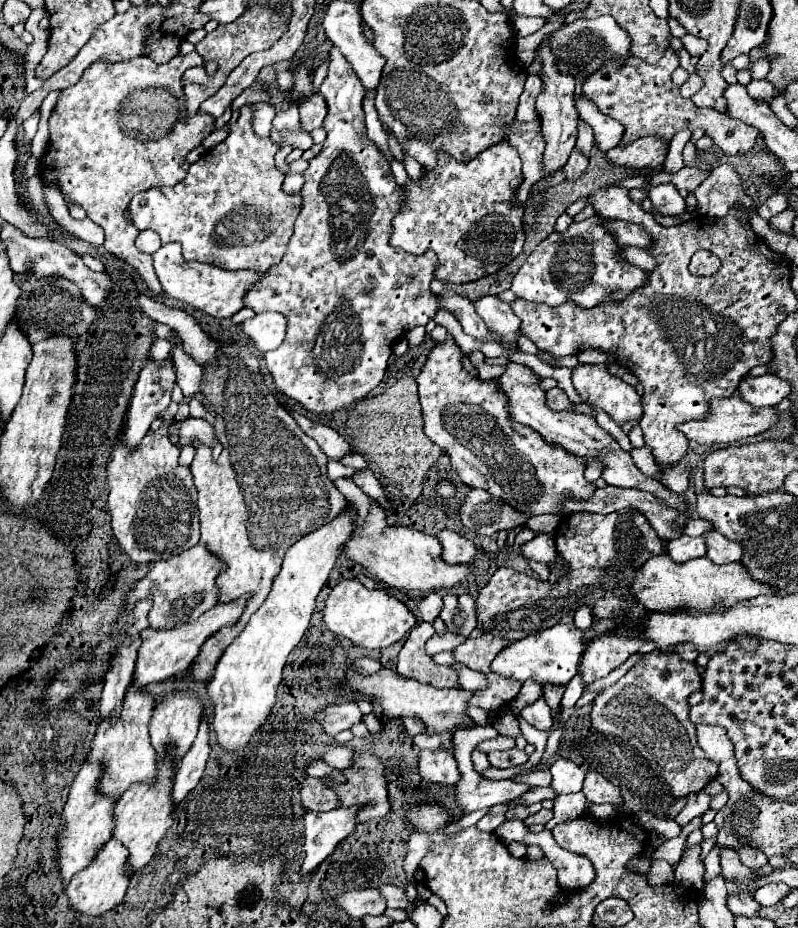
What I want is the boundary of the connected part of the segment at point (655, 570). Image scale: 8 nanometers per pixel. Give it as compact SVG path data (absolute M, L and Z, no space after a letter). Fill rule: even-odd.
M659 554L649 558L637 572L629 586L631 596L641 602L647 610L677 610L677 608L693 608L693 610L705 610L715 602L723 602L727 608L733 606L739 600L749 600L759 594L775 594L775 590L767 584L761 584L751 578L751 574L745 570L741 562L723 564L717 566L709 562L709 558L693 558L689 562L673 562L667 554Z

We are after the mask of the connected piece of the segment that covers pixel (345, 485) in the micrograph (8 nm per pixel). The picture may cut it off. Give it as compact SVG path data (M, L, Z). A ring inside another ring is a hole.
M340 478L335 480L334 484L345 498L356 506L358 511L357 525L362 528L369 508L371 504L374 504L374 500L369 498L352 479Z

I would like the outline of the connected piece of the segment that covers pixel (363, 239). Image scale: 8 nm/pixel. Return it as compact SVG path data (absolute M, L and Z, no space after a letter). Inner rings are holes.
M337 46L329 50L329 70L319 92L329 106L323 122L327 138L323 150L303 172L303 208L295 220L295 232L283 260L269 268L267 276L245 296L245 306L255 312L275 310L287 316L287 336L277 350L265 354L267 368L285 396L299 402L305 410L327 414L365 398L383 380L393 342L411 328L425 326L435 316L437 298L429 290L429 282L433 280L437 256L431 252L413 256L389 244L391 220L403 204L403 190L395 182L387 158L367 138L363 122L365 90ZM369 286L373 286L371 292L367 292Z

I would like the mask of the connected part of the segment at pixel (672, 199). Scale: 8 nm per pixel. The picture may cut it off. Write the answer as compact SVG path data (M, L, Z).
M659 184L649 190L649 198L655 210L663 216L677 216L685 212L685 200L679 196L679 190L673 184Z

